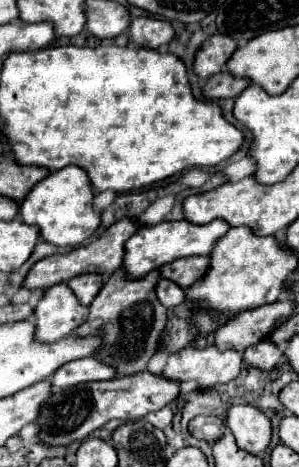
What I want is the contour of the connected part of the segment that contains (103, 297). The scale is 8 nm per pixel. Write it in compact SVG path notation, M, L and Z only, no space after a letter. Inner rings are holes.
M119 268L101 288L97 300L89 306L89 318L75 330L77 336L93 336L103 330L103 348L97 358L117 370L117 376L129 376L145 370L145 364L159 350L161 334L167 326L167 308L157 300L155 288L161 278L159 270L145 274L145 278L131 280L127 272Z

